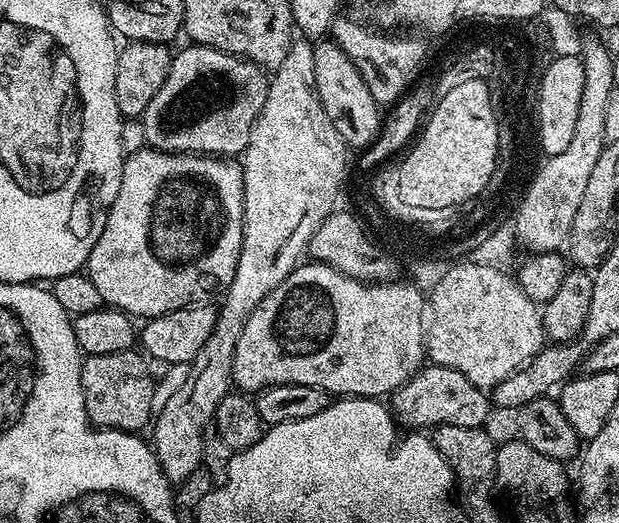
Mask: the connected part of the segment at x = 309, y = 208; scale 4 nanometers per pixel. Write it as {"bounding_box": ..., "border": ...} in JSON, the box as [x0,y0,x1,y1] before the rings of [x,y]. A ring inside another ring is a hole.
{"bounding_box":[157,38,349,425],"border":[[[296,38],[289,53],[285,53],[285,61],[281,61],[281,65],[274,68],[270,76],[265,105],[249,133],[249,145],[241,156],[243,240],[241,257],[237,261],[237,273],[227,290],[222,292],[223,304],[218,304],[219,316],[213,325],[213,333],[209,333],[209,341],[201,345],[201,353],[197,353],[197,357],[189,365],[188,371],[191,372],[188,373],[187,380],[164,403],[162,400],[157,411],[157,419],[161,422],[206,425],[213,421],[217,413],[217,405],[221,405],[223,398],[232,390],[233,353],[237,349],[237,341],[245,329],[249,313],[253,313],[253,309],[261,305],[265,296],[273,293],[273,289],[277,289],[280,279],[287,273],[291,263],[294,263],[295,255],[303,246],[304,239],[307,239],[312,227],[315,227],[323,217],[323,212],[327,211],[332,195],[335,195],[335,188],[339,184],[340,171],[349,167],[347,154],[349,148],[343,142],[341,133],[333,129],[333,121],[325,117],[325,109],[319,98],[315,96],[313,46],[306,38]]]}

